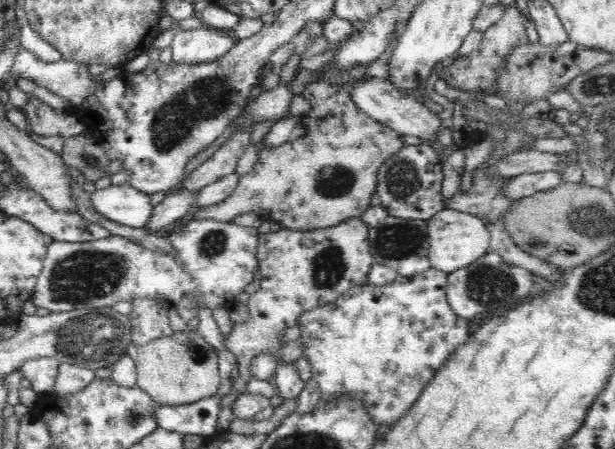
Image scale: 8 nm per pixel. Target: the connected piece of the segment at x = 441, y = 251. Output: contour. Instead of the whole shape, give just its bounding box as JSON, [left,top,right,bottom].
[428,207,491,274]

